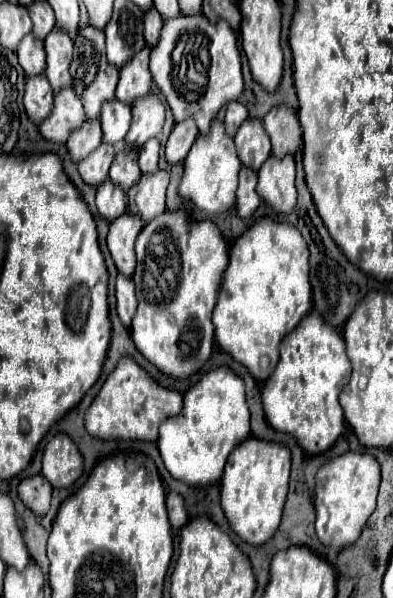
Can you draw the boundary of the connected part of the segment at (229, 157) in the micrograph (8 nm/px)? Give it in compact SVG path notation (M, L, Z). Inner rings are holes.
M213 121L209 133L199 135L189 149L185 159L185 173L179 185L179 195L187 201L193 201L199 209L207 213L221 213L235 203L235 189L237 189L237 173L241 169L241 161L235 153L233 139L225 133L221 121Z

